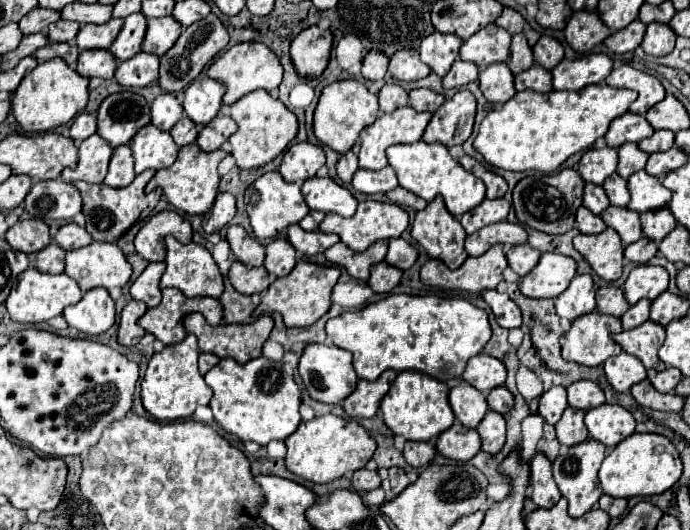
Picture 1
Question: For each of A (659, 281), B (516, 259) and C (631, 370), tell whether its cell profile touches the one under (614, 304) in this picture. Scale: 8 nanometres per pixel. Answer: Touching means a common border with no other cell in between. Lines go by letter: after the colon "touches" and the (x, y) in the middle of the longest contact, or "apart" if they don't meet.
A: touches (625, 297)
B: apart
C: apart

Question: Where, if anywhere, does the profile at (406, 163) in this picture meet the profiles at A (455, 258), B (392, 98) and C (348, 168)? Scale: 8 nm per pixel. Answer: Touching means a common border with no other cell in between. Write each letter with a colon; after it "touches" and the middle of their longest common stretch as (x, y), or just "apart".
A: touches (445, 205)
B: apart
C: apart

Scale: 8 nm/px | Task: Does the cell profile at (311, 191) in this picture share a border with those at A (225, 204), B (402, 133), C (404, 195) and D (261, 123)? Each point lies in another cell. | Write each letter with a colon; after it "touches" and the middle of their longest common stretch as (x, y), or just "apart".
A: apart
B: apart
C: apart
D: apart

